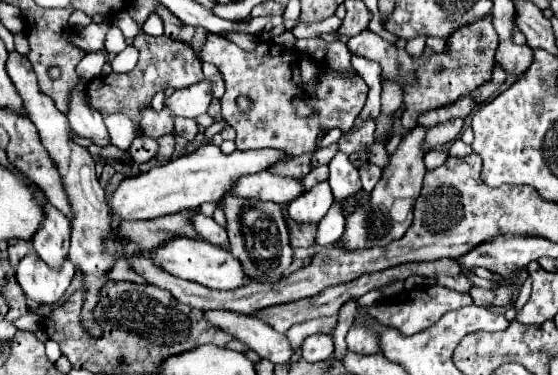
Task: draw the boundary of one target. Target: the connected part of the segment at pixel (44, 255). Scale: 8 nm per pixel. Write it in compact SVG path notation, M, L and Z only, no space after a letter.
M25 179L25 181L31 185L33 197L45 213L43 225L41 225L39 233L35 233L35 237L33 237L35 253L51 267L59 267L61 261L67 257L67 249L69 249L69 233L71 233L69 221L67 221L67 217L63 217L63 213L55 211L51 201L47 201L47 195L33 181L29 181L29 179Z

